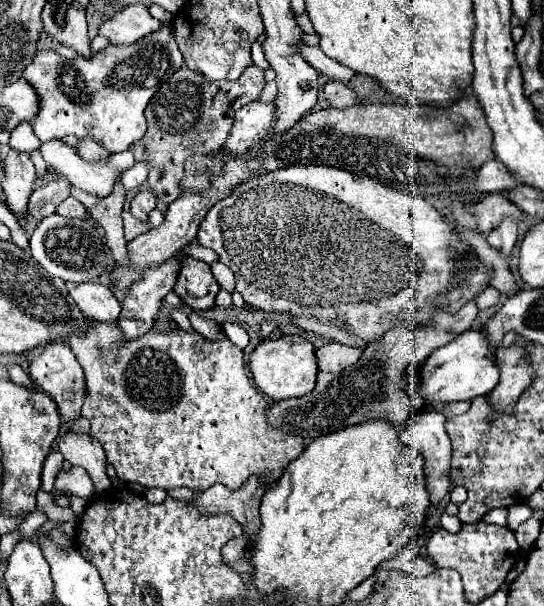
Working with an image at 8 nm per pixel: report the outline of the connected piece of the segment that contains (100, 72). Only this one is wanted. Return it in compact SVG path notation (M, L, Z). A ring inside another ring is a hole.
M162 25L158 31L152 35L146 35L144 39L138 39L136 43L128 47L116 47L110 45L104 51L98 51L92 55L92 59L82 59L76 57L74 61L68 61L60 57L56 51L38 51L32 59L30 65L24 69L24 79L32 83L36 93L40 95L40 113L34 119L34 131L40 141L50 141L50 139L60 139L64 135L74 135L78 139L90 137L102 147L106 147L110 153L120 153L126 151L134 141L142 139L146 133L146 119L144 119L144 109L160 83L174 75L182 67L184 59L182 53L174 41L172 27Z

